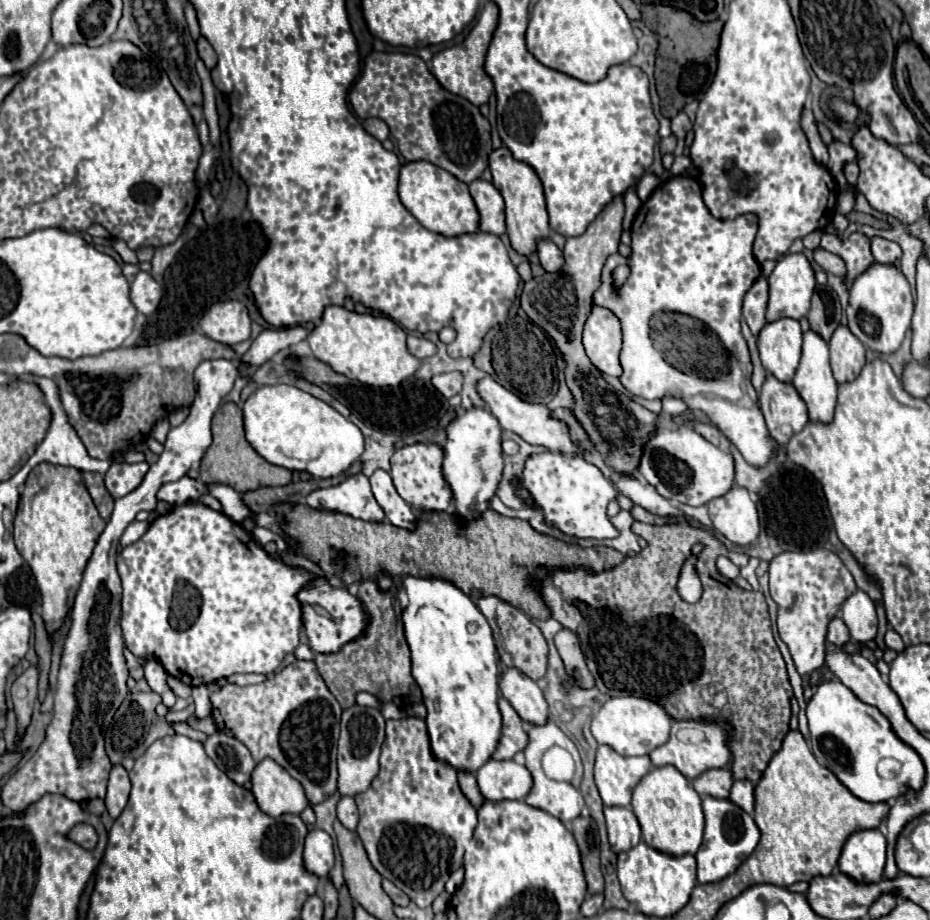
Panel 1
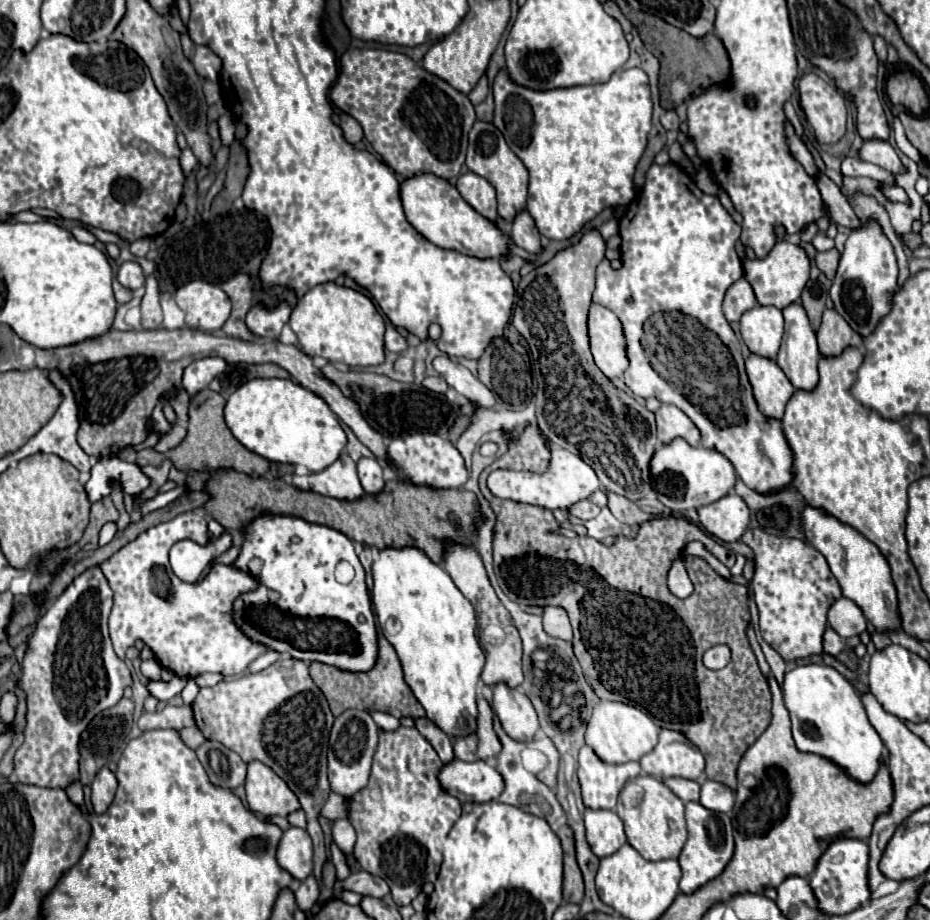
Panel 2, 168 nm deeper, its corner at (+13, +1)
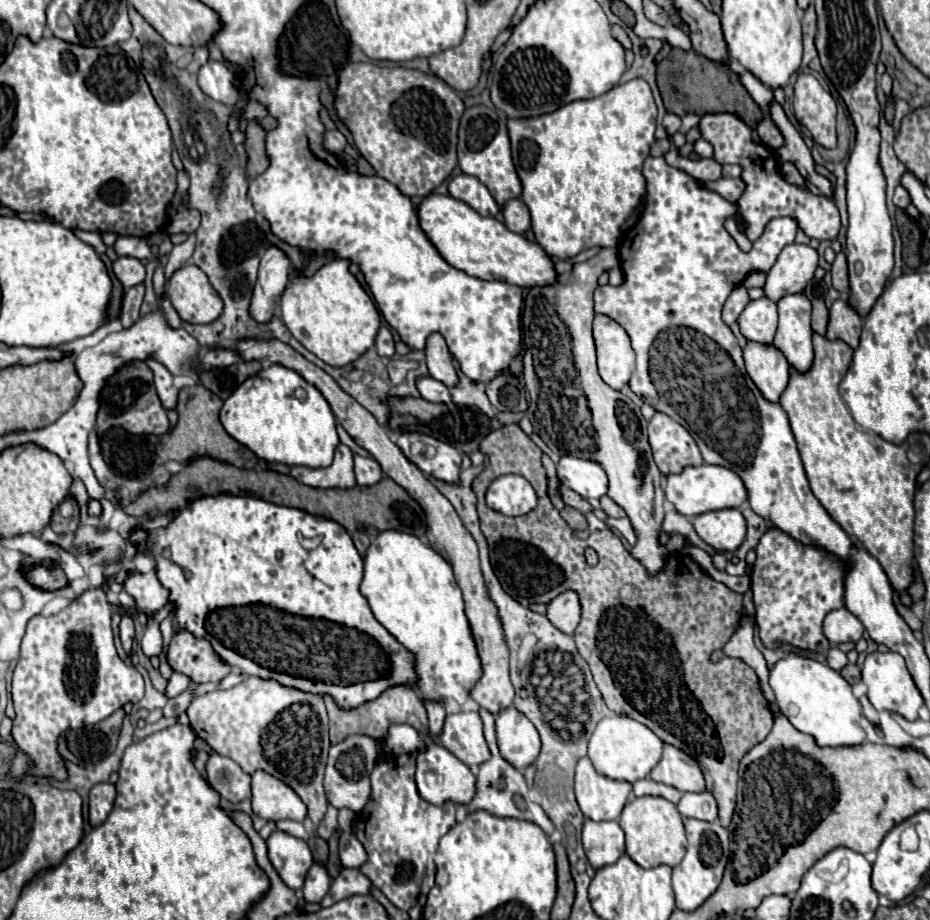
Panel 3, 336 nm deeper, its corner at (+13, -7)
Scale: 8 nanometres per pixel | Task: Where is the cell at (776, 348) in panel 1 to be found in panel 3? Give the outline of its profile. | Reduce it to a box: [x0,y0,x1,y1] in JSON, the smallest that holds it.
[737,296,777,344]

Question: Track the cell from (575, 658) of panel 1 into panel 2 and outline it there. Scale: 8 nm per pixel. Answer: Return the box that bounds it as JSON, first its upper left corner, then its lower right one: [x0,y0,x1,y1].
[543,606,571,642]

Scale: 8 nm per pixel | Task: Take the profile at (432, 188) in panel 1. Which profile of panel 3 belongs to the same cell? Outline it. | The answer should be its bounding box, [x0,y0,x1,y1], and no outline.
[419,194,557,288]

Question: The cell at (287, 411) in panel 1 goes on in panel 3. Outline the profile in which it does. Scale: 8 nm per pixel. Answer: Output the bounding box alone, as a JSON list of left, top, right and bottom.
[221,364,339,468]

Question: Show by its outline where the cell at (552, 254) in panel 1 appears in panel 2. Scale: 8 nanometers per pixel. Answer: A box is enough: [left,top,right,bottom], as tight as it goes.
[511,212,541,254]

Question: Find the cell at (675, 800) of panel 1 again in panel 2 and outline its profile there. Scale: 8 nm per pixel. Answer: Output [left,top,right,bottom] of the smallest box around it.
[617,776,687,860]

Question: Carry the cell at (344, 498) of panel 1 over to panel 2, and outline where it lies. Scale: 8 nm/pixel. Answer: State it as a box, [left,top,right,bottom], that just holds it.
[293,452,365,500]

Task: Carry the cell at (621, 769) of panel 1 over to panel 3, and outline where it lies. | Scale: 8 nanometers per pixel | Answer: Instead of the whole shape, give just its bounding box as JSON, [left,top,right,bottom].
[575,756,631,820]

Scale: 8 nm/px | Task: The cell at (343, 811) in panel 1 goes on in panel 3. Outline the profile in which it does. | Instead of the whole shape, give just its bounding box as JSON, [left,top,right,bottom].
[339,832,367,868]

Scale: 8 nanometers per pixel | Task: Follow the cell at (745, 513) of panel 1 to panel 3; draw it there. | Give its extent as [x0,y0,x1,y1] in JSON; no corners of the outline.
[693,510,745,552]

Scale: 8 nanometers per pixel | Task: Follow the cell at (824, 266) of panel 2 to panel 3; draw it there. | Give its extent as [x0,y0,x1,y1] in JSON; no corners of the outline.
[831,252,851,296]

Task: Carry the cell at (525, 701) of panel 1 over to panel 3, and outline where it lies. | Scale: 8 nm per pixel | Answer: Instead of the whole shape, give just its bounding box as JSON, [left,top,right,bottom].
[495,706,541,770]

